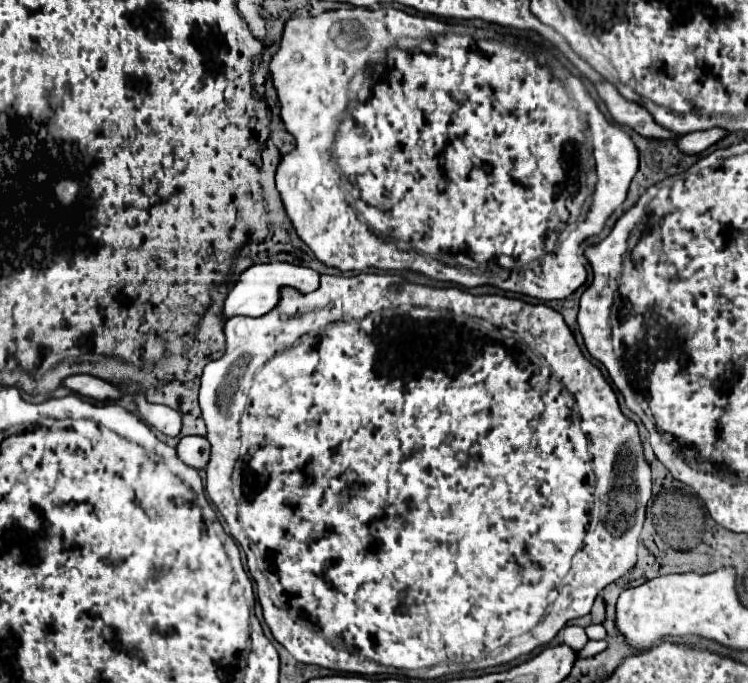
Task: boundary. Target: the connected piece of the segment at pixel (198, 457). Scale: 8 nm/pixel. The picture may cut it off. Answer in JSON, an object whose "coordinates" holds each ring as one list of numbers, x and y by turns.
{"coordinates":[[184,436,178,442,178,456,186,466,192,466,196,470,206,468,210,460,210,444,202,436]]}

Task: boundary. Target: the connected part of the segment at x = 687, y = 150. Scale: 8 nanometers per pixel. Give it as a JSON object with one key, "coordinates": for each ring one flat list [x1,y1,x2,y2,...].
{"coordinates":[[710,128,710,130,700,130,700,132,690,132,686,136,680,136,678,148,684,154,700,154,706,148,714,146,718,140,722,140,728,132,724,128]]}

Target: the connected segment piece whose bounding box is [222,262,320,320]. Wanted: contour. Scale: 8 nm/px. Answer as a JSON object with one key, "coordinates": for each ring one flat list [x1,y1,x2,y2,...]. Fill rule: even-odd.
{"coordinates":[[274,262,274,264,256,264,250,266,248,270,244,270,234,288,228,292,226,300,224,300,224,308,222,308,222,318,228,320,232,316,254,316,260,318,264,314,268,314,270,310,274,310,280,302,280,288,282,286,290,286,294,290,298,290,300,294,308,294,314,292,320,286,320,274,316,270,304,268,304,266,294,266,294,264,286,264,286,262]]}

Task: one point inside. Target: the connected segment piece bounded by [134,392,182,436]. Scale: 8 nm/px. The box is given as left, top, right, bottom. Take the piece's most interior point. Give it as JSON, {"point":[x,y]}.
{"point":[168,421]}

